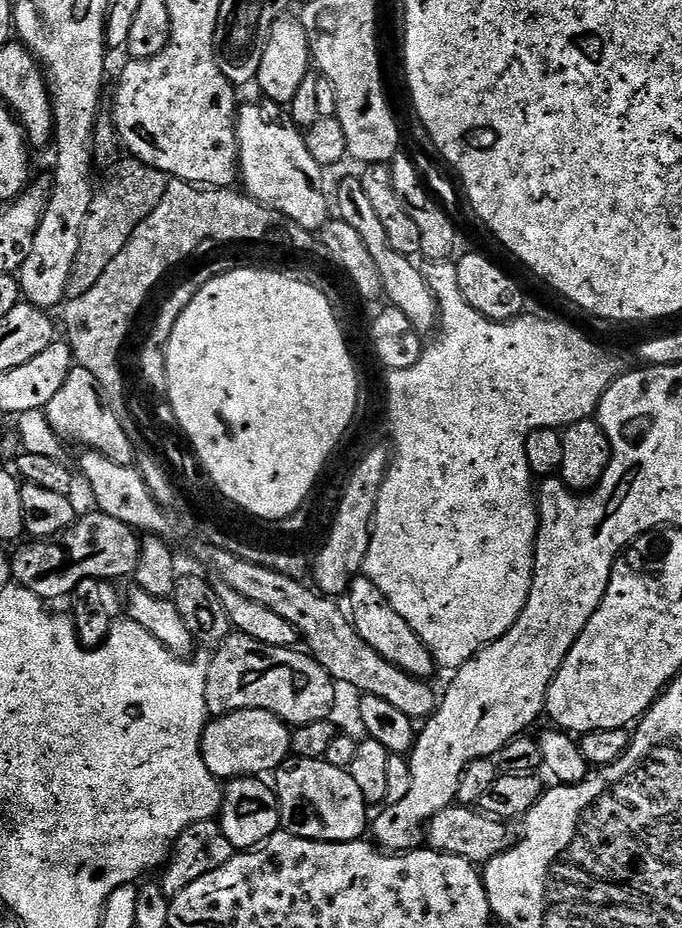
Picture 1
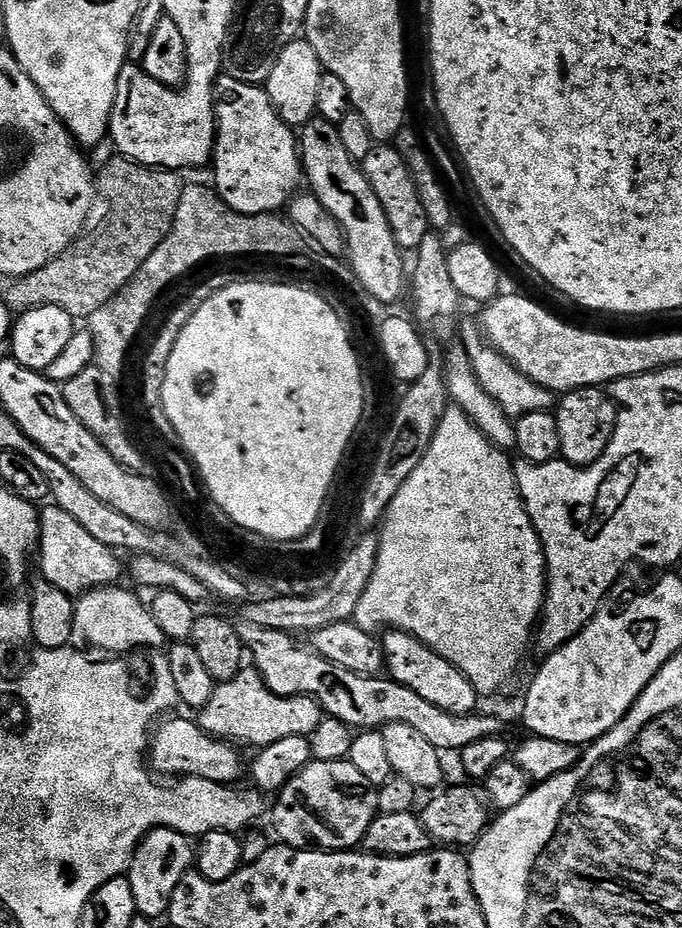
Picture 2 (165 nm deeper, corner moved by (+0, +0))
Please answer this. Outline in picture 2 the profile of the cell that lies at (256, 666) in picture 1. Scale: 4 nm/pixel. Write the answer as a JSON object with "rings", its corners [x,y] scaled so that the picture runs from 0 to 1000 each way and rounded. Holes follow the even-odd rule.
{"rings":[[[359,718],[343,731],[318,736],[308,756],[290,764],[290,779],[298,789],[321,796],[386,804],[427,793],[453,794],[477,770],[459,750],[402,748],[374,719]]]}

